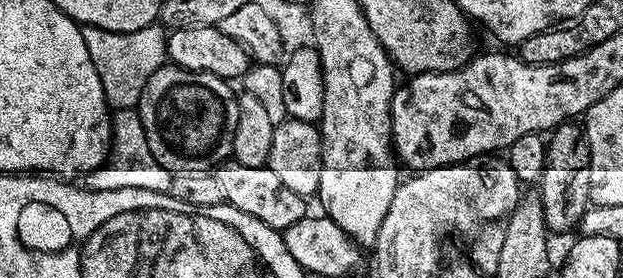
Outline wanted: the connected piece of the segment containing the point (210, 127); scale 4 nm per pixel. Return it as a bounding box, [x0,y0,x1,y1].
[136,65,238,172]

